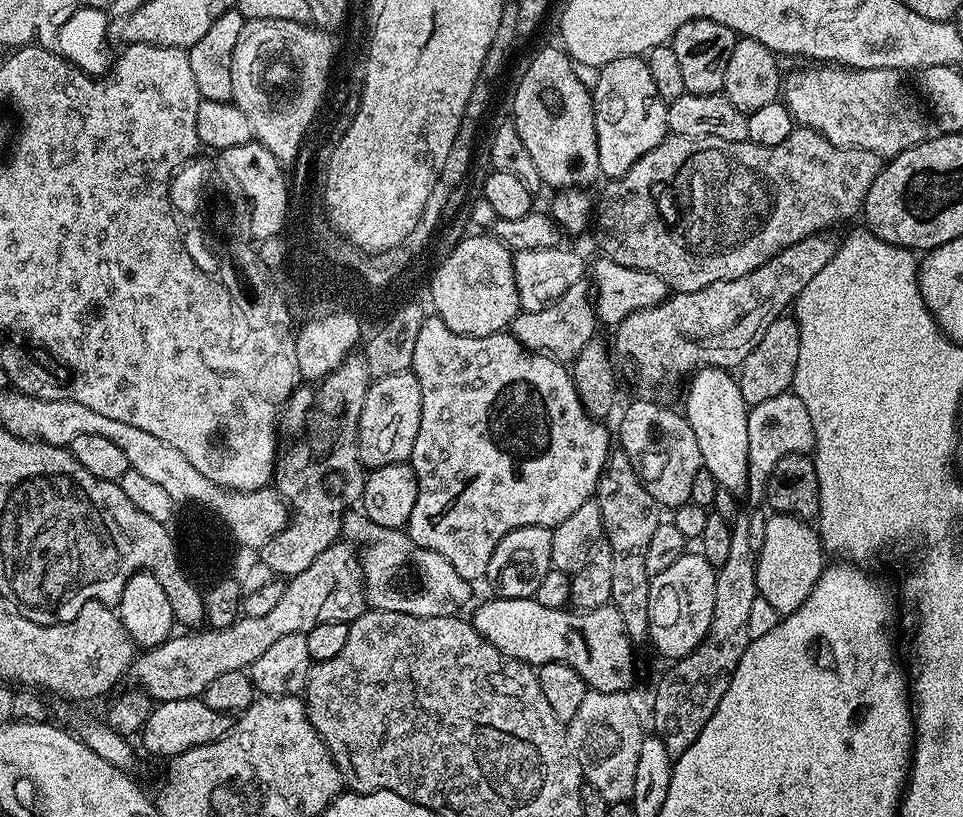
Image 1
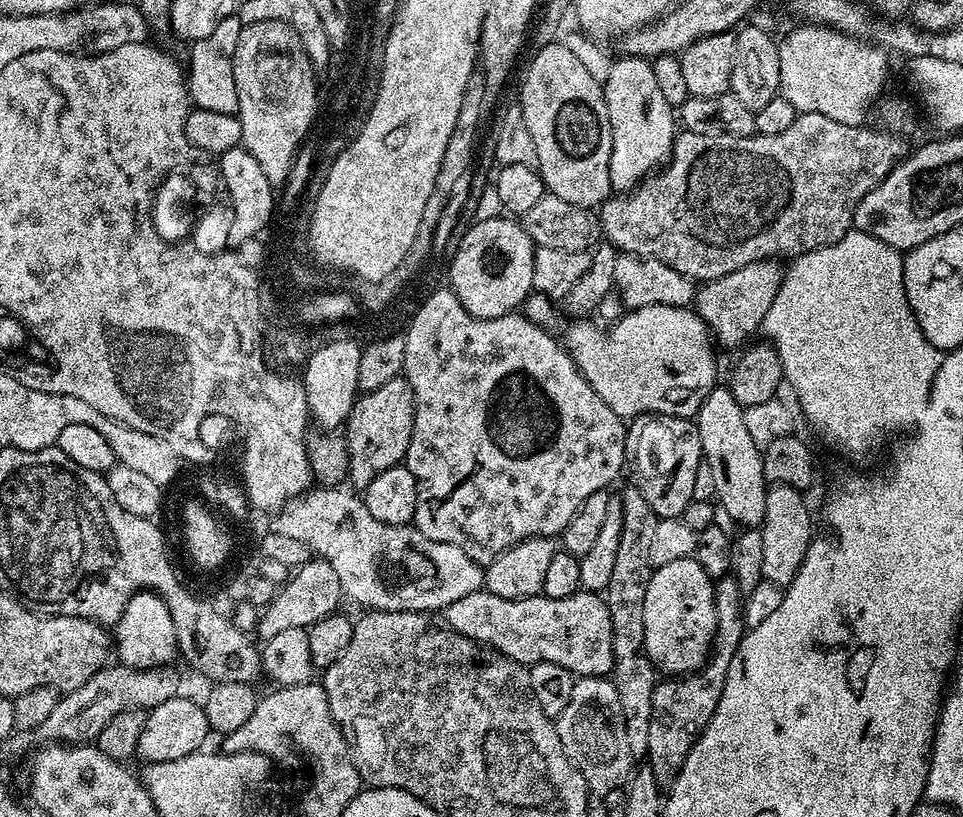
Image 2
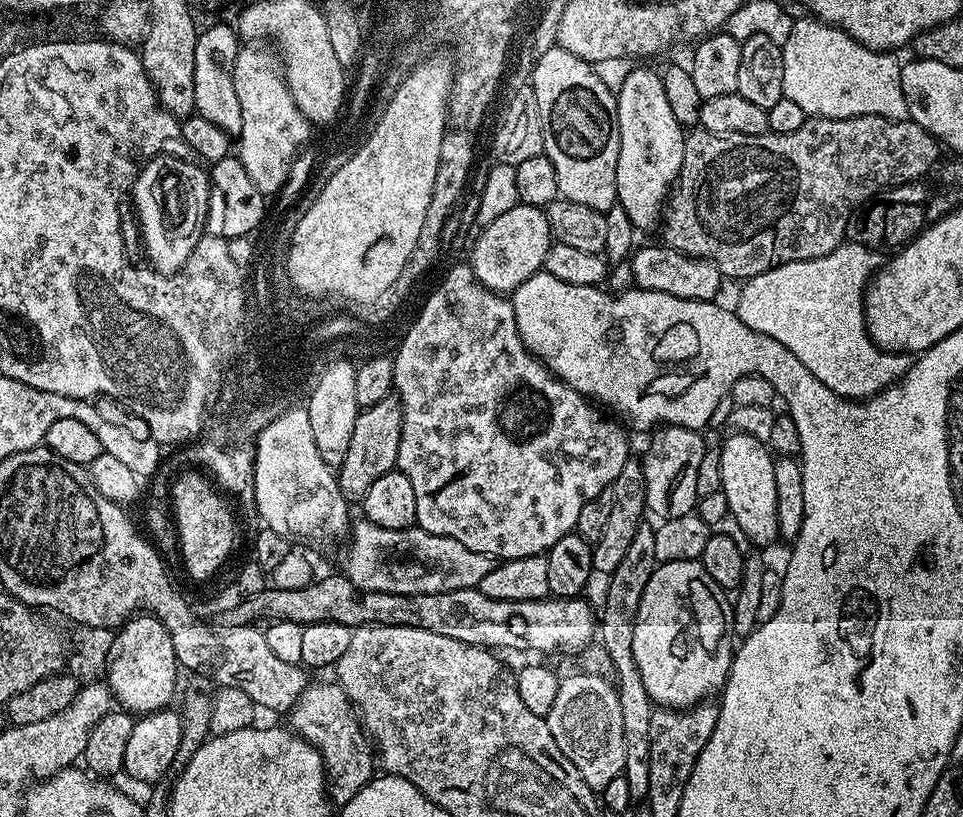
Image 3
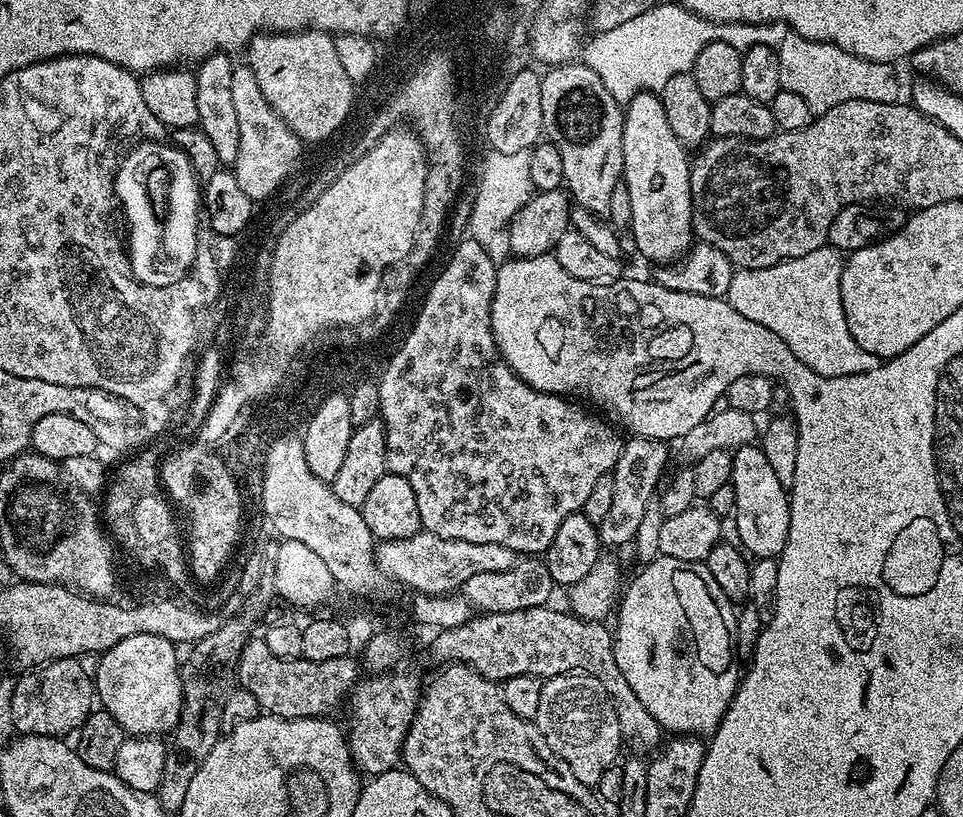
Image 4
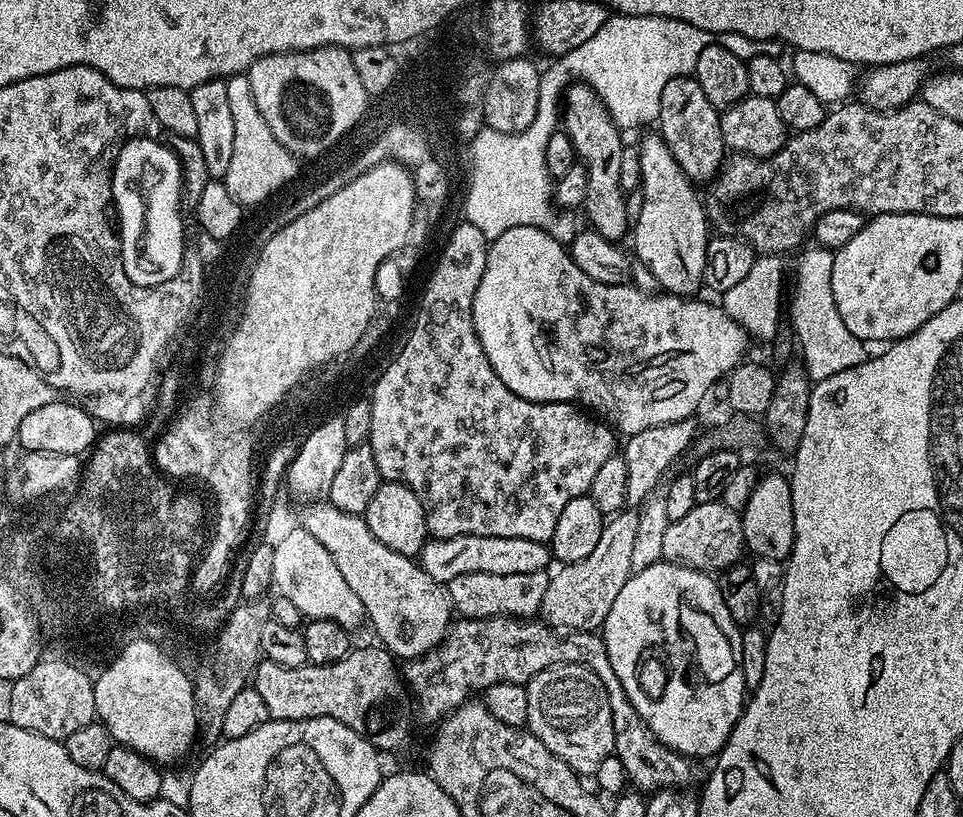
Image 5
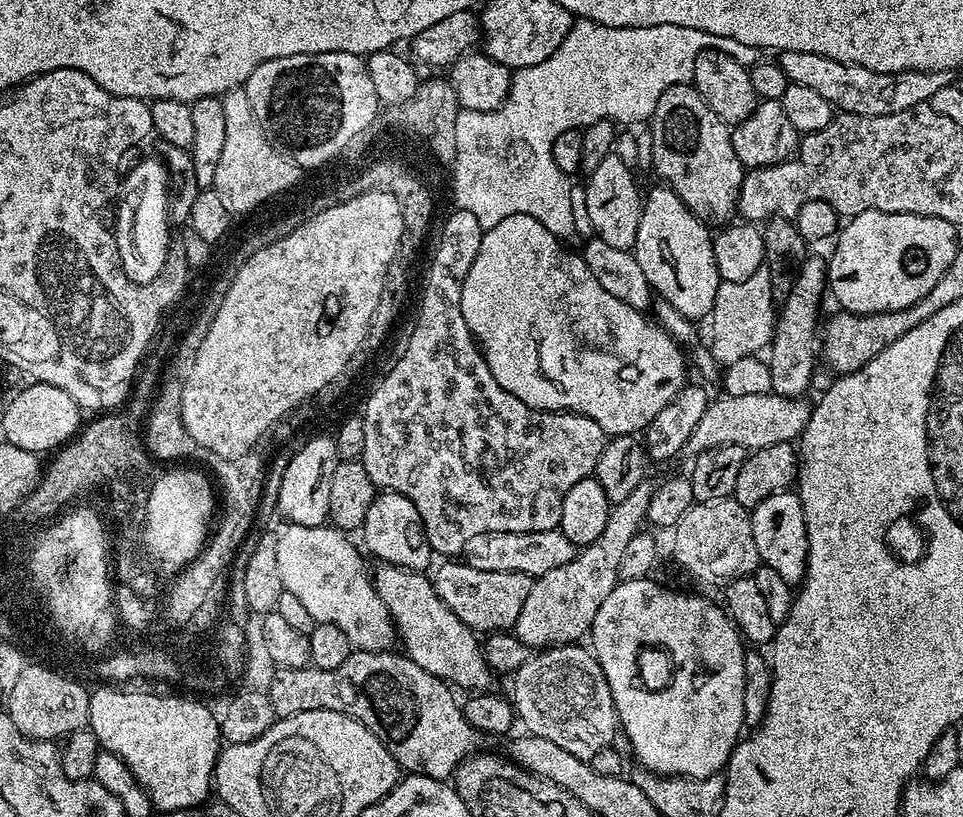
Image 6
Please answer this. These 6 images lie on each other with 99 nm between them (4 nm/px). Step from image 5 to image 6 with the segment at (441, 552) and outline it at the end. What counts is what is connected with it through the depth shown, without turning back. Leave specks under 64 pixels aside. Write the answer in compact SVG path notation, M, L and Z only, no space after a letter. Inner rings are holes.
M558 530L492 532L489 536L470 538L466 549L466 563L474 566L474 570L513 572L535 578L546 574L546 570L566 566L566 562L570 562L576 557L577 551L578 545L570 542L570 538L566 538L566 534L562 534Z

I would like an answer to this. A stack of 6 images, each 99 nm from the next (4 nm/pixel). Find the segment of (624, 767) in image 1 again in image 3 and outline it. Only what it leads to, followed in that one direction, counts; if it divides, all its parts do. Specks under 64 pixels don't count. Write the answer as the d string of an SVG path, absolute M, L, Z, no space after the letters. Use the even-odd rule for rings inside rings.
M575 674L576 676L564 676L558 686L558 695L554 698L554 706L550 706L546 717L550 726L550 734L554 734L554 743L558 746L558 750L562 750L562 754L566 754L566 758L570 758L570 762L574 762L574 770L578 770L578 774L582 774L582 778L586 782L586 786L590 786L593 792L603 793L604 788L614 778L622 775L624 763L626 762L626 742L622 742L622 706L618 706L618 694L615 687L603 676L585 676L583 674Z

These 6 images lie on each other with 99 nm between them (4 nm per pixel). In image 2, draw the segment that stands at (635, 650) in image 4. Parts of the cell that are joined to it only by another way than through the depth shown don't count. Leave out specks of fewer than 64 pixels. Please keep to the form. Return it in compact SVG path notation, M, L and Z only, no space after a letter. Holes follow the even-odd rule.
M691 556L678 562L666 562L666 566L653 571L650 586L646 586L644 603L644 652L657 673L683 676L697 672L708 661L712 640L716 637L715 593L713 577L708 576Z

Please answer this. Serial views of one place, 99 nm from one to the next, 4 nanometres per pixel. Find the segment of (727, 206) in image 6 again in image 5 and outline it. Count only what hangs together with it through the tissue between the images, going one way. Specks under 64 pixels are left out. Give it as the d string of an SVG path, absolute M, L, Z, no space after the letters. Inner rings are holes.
M695 75L679 76L666 82L666 90L662 90L660 99L658 127L659 136L666 142L670 154L674 154L674 162L682 166L689 180L711 182L716 179L716 174L726 159L720 112L710 102L710 98L706 98Z

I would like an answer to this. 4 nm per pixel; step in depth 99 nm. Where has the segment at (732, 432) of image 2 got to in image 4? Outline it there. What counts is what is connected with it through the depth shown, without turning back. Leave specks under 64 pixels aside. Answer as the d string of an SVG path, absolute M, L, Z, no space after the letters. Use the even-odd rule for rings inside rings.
M756 444L732 452L732 485L736 499L735 539L739 547L752 558L778 558L790 534L790 492L778 482L766 454Z

